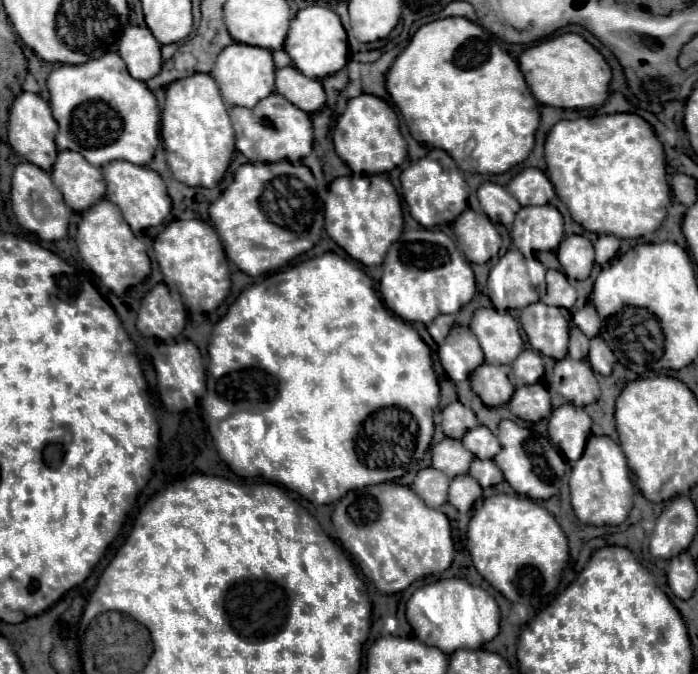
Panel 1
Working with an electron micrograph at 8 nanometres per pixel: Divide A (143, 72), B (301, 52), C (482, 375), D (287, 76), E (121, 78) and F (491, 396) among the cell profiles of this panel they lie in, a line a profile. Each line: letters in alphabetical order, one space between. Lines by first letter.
A
B
C F
D
E

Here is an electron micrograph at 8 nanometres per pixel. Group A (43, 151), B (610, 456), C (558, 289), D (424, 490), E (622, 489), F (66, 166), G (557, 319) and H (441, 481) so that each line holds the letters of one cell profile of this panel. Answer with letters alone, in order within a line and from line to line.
A
B E
C
D H
F
G

